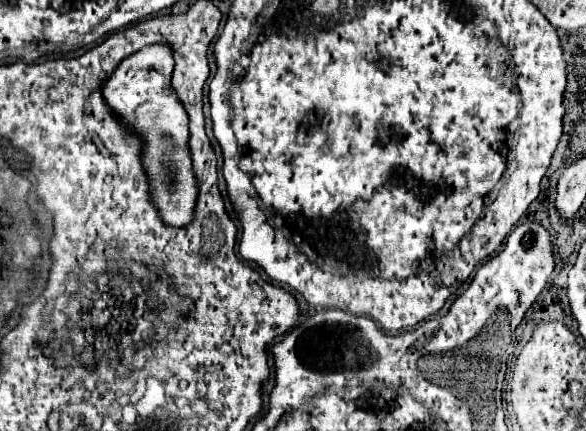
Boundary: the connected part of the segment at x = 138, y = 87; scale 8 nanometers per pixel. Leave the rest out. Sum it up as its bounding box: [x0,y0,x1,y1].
[101,44,199,228]

